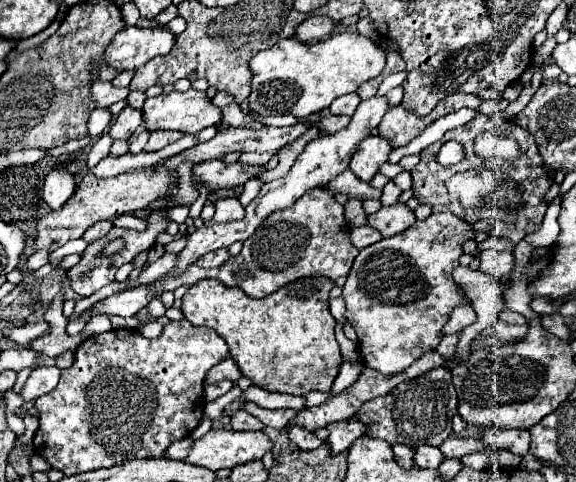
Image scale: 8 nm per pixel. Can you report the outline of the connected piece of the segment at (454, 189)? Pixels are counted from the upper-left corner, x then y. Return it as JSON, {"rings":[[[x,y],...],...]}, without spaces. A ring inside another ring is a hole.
{"rings":[[[475,120],[469,124],[447,132],[441,140],[427,146],[421,152],[421,162],[411,170],[413,176],[413,194],[421,204],[433,208],[433,212],[451,212],[457,218],[473,224],[475,220],[501,220],[505,224],[513,224],[515,230],[525,230],[525,234],[533,234],[539,230],[541,220],[547,210],[545,194],[549,192],[553,178],[549,176],[543,158],[537,150],[537,142],[525,128],[517,126],[517,138],[521,142],[521,168],[513,170],[495,170],[485,164],[473,152],[475,138]],[[447,140],[457,140],[463,144],[465,158],[453,166],[441,166],[437,162],[437,152]]]}

